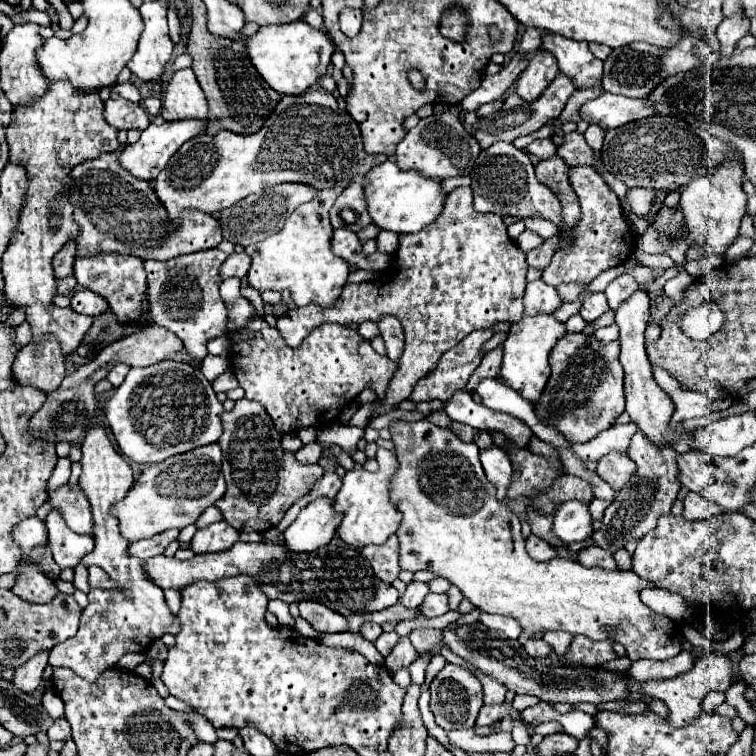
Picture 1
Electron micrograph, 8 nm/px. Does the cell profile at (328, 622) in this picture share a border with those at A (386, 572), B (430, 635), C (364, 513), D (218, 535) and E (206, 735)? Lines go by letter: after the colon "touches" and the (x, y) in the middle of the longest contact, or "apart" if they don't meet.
A: apart
B: apart
C: apart
D: apart
E: apart

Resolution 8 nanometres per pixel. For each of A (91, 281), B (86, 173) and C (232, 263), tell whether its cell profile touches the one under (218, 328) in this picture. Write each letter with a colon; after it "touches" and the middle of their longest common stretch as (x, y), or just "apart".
A: touches (146, 277)
B: touches (178, 256)
C: touches (219, 267)

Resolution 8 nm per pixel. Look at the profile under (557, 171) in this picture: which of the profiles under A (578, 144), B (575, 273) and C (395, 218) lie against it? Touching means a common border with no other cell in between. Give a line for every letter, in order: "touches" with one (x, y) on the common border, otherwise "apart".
A: touches (564, 159)
B: touches (579, 206)
C: apart

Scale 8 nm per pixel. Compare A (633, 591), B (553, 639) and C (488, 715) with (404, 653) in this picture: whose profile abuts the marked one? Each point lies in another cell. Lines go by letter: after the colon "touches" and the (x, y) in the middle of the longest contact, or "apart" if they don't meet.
A: apart
B: apart
C: apart

